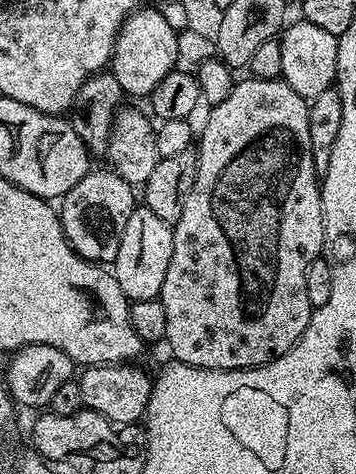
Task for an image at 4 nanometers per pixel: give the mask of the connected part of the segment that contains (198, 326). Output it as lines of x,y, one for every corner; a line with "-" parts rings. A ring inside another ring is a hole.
247,76
246,81
239,80
235,84
233,91
228,95
228,99
224,99
220,104
213,106
209,110
210,114
206,117
206,126
200,129
200,136
196,141
196,152
198,154
198,170
196,171
196,179
192,183
192,191
188,191
188,195
184,199
184,211
180,211
180,219
173,225
174,227
174,246
172,247
172,263
168,263
168,275
164,275
164,287
160,294
160,300
164,303
164,316
168,322
166,328
165,344
170,345
173,360
183,361
192,367
200,367
201,369
255,369
261,365
267,365
270,361
275,361
280,355
284,355
284,351
288,351
298,342
300,335
304,335
304,327
308,327
310,322
310,314
312,312
308,303
308,290
304,288
304,275
308,275
308,267
312,262
319,260
323,256
324,246
326,244
326,236
324,235
324,215
322,214
322,191
320,188
320,174
314,169
311,136
308,127
309,104
307,98
296,95
296,91
292,91
292,87
288,87
288,83
284,80
260,79
259,77

